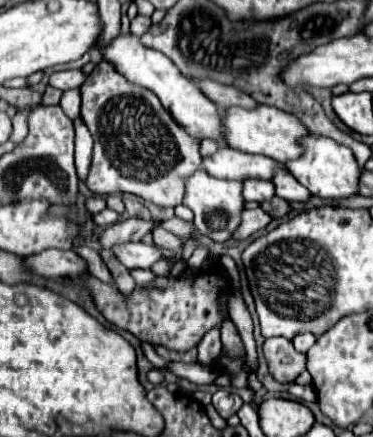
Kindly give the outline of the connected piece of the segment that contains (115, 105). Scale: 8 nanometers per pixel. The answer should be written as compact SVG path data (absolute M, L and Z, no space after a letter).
M101 61L81 87L81 119L91 131L95 141L93 163L87 177L87 187L95 193L131 193L159 207L177 207L183 201L185 179L201 165L199 141L191 139L183 127L171 119L171 113L163 109L157 95L149 89L129 83L111 63Z

